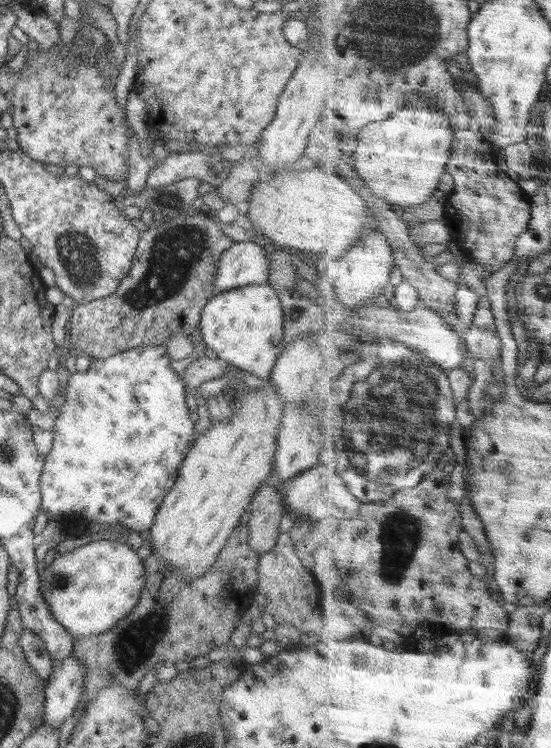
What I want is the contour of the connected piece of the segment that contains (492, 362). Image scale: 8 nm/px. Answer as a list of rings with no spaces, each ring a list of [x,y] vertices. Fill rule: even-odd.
[[[472,326],[465,328],[465,336],[469,342],[474,359],[483,358],[487,361],[491,370],[502,358],[502,338],[497,335],[495,328],[480,330],[479,327]]]

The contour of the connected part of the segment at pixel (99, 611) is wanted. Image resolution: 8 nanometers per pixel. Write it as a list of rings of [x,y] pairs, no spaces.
[[[98,539],[74,548],[70,552],[56,554],[53,562],[42,572],[41,593],[45,598],[54,620],[67,630],[75,641],[106,632],[119,620],[128,616],[134,608],[143,586],[145,585],[145,570],[143,559],[138,557],[136,550],[125,540]]]

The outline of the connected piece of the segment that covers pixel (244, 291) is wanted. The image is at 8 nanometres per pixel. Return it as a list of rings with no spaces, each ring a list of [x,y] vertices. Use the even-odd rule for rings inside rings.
[[[266,282],[244,285],[215,293],[204,308],[200,329],[203,341],[219,359],[229,365],[268,380],[275,359],[283,350],[284,314],[279,295]]]

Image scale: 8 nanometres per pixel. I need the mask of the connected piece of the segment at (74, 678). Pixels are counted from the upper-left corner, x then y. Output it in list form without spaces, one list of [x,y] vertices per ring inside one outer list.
[[[74,655],[62,662],[53,662],[52,676],[45,684],[45,704],[42,722],[60,731],[60,726],[74,714],[83,699],[84,666]]]

